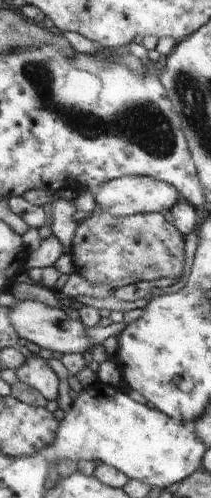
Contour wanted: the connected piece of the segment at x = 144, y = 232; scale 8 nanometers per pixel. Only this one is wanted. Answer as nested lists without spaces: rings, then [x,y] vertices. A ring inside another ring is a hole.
[[[96,210],[91,218],[79,222],[74,232],[69,254],[77,274],[90,283],[107,283],[113,290],[141,280],[170,278],[179,281],[185,264],[184,236],[174,224],[170,224],[163,213],[145,213],[114,217],[111,213]]]

